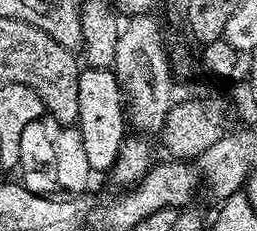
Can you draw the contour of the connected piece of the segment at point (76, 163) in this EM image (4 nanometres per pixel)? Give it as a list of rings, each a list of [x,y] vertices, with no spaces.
[[[51,115],[39,117],[22,131],[18,169],[24,172],[24,188],[43,197],[83,194],[88,180],[94,176],[92,165],[86,159],[86,147],[79,128],[63,125]]]

